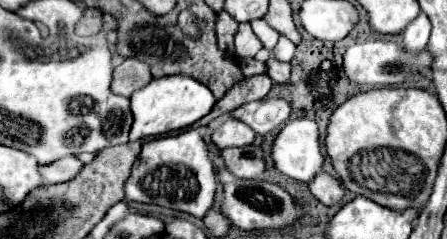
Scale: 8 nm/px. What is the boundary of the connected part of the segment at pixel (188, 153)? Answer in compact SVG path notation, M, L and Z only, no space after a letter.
M196 129L146 141L124 185L126 201L162 205L174 211L190 213L198 219L204 217L204 213L212 207L214 193L216 193L214 167L208 157L208 147Z

